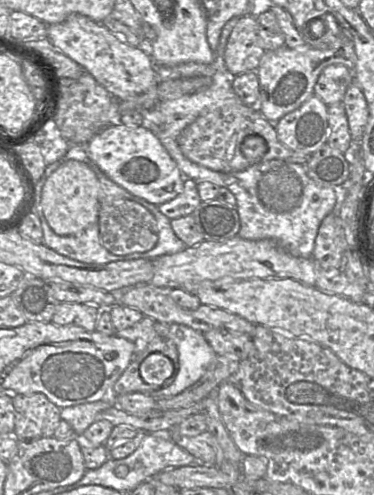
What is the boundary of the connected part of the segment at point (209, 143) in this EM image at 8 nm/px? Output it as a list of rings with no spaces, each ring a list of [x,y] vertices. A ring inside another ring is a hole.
[[[242,102],[200,115],[181,132],[178,144],[189,160],[220,172],[238,172],[253,164],[273,159],[305,165],[311,155],[283,145],[277,138],[275,123],[266,119],[256,106],[246,106]],[[250,135],[258,135],[266,140],[268,150],[260,159],[247,159],[241,150],[244,139]]]

